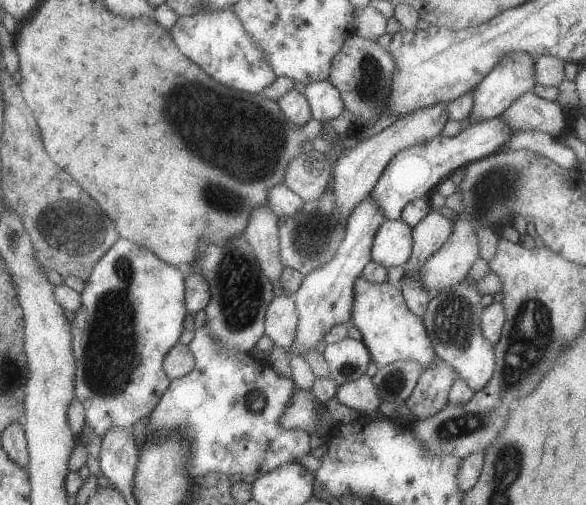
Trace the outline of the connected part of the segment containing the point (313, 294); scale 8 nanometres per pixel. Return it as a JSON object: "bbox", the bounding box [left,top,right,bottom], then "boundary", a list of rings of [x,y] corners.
{"bbox":[288,194,384,356],"boundary":[[[368,194],[350,210],[346,222],[346,236],[335,245],[332,260],[303,276],[299,289],[291,294],[297,314],[295,336],[288,351],[292,356],[302,356],[304,350],[312,350],[320,341],[324,341],[324,334],[332,326],[350,321],[354,300],[352,284],[361,276],[362,268],[371,259],[372,241],[378,227],[384,222],[384,216]]]}

